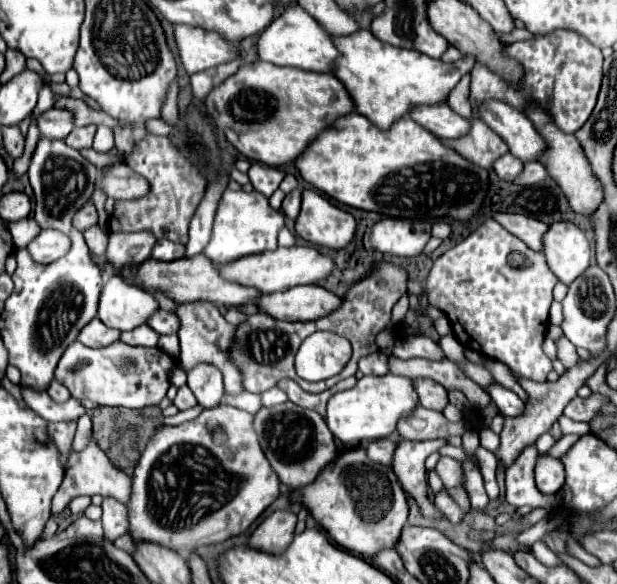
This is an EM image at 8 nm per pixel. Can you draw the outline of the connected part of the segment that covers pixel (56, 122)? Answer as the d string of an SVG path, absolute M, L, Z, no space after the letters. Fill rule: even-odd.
M52 107L38 117L38 129L48 139L66 139L66 135L74 129L74 113Z

